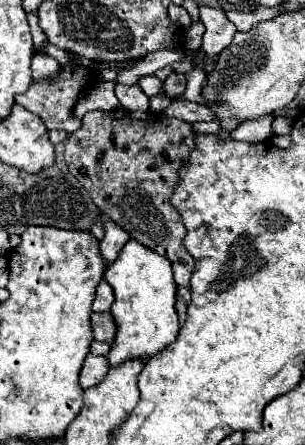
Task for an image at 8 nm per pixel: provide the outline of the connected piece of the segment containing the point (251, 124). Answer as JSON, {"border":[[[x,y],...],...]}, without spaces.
{"border":[[[263,115],[257,119],[249,119],[241,123],[237,129],[231,131],[231,137],[237,141],[247,141],[247,143],[261,143],[271,137],[271,123],[275,115]]]}

